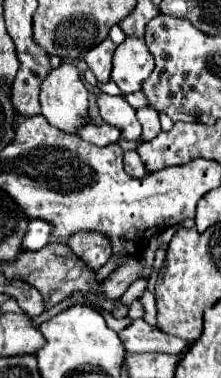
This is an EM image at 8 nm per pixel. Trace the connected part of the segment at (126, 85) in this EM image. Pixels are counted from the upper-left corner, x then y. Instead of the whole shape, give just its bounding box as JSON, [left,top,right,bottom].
[111,38,153,94]

